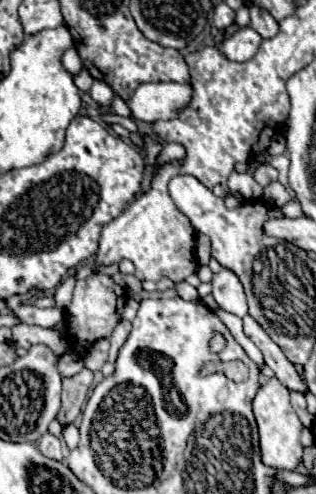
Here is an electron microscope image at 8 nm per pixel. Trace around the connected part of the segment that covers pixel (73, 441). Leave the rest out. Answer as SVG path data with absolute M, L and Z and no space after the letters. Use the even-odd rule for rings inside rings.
M75 423L65 425L65 429L63 429L63 439L65 439L65 443L67 443L69 449L75 449L75 447L77 447L77 443L79 443L79 429L77 429Z

